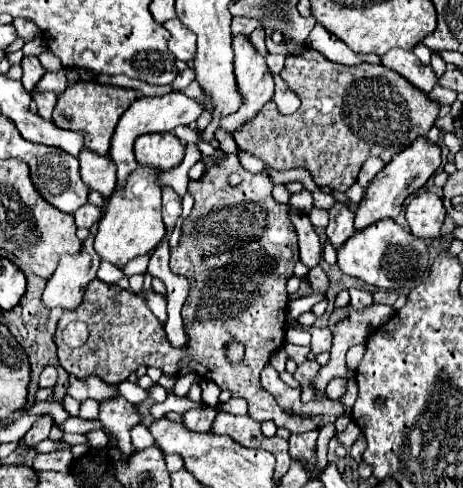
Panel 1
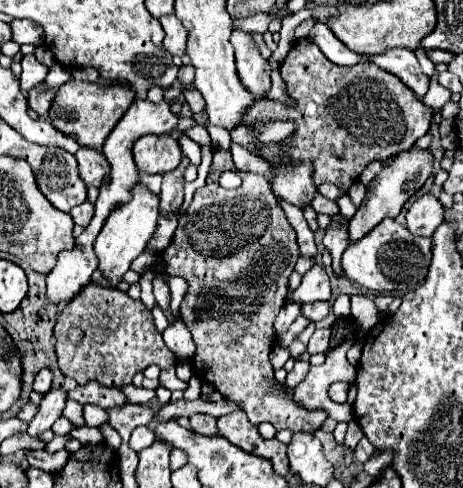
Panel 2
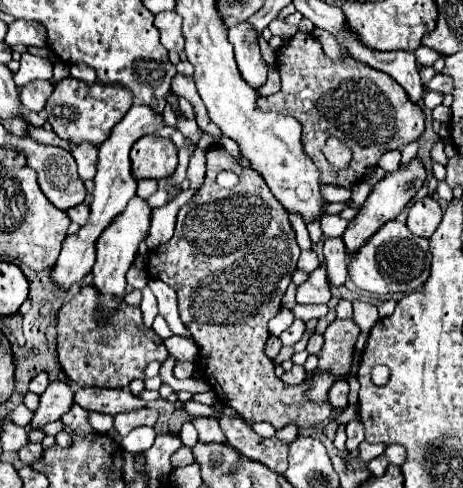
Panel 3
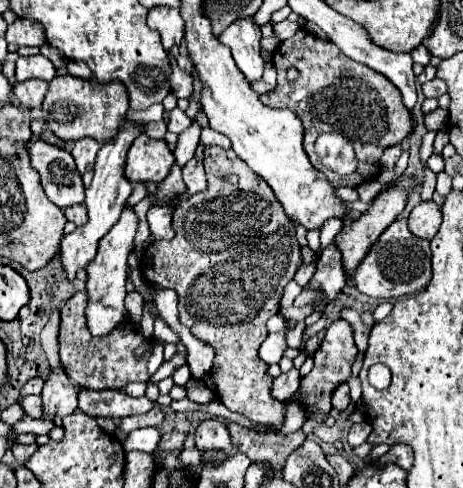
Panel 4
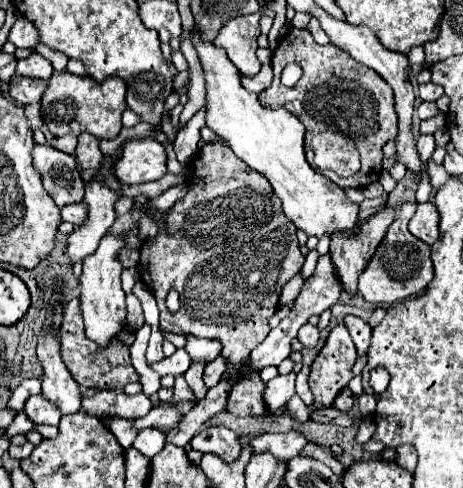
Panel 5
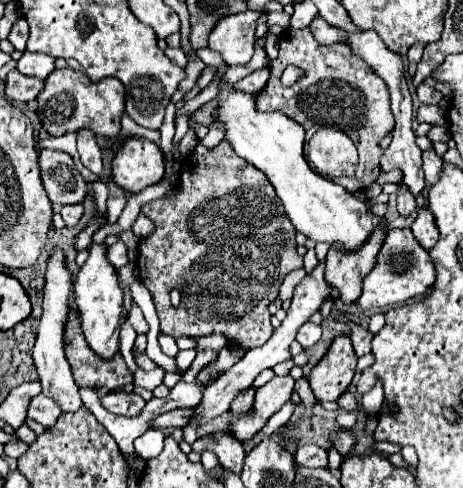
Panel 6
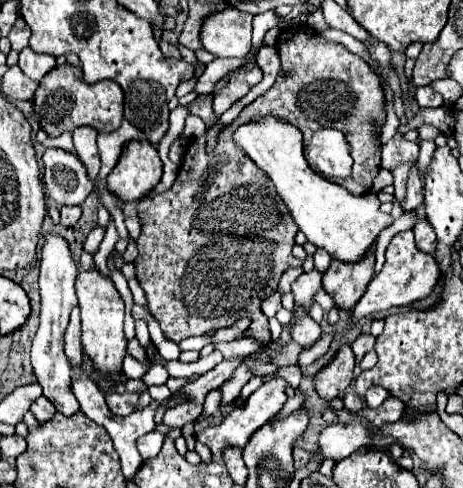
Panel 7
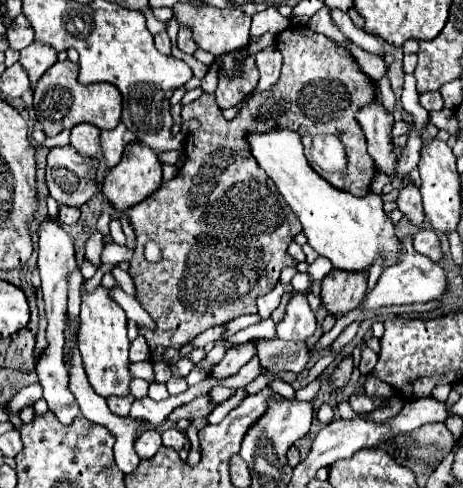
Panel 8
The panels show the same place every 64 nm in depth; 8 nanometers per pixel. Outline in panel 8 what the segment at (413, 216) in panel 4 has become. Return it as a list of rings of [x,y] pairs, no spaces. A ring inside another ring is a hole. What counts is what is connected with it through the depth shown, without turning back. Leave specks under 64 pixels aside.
[[[418,230],[418,234],[412,240],[412,246],[418,254],[428,256],[432,262],[440,262],[442,260],[442,250],[440,250],[440,242],[438,236],[432,230]]]

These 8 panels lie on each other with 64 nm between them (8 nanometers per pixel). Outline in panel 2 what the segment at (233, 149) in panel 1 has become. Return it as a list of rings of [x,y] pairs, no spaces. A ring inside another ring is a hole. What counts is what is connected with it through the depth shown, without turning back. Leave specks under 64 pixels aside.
[[[209,121],[206,122],[205,128],[209,133],[212,140],[212,145],[216,150],[226,151],[228,148],[228,151],[230,151],[229,148],[230,148],[231,136],[226,129],[220,126],[211,125]]]

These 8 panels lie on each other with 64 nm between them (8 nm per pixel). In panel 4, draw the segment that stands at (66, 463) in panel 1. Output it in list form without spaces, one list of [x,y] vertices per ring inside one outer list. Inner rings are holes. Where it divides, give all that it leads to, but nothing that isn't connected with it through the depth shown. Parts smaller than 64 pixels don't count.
[[[28,444],[28,446],[14,446],[12,448],[12,454],[14,454],[14,458],[16,460],[20,460],[20,462],[26,462],[32,454],[34,454],[34,450],[38,448],[38,444]]]

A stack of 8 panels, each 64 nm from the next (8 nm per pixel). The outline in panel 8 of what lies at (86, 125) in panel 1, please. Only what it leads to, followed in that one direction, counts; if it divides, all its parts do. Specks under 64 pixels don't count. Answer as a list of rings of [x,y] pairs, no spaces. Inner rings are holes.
[[[64,60],[48,68],[38,80],[38,86],[34,90],[34,110],[36,110],[36,120],[44,126],[46,136],[56,136],[64,128],[74,128],[76,124],[82,124],[82,122],[94,124],[100,130],[112,130],[120,124],[122,96],[118,88],[106,82],[88,84],[88,86],[80,84],[78,64]]]

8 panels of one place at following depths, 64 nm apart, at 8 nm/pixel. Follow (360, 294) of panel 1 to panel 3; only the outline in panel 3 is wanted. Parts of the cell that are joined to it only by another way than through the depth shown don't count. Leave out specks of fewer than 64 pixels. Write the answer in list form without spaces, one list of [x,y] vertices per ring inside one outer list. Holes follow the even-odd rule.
[[[354,302],[354,322],[360,326],[362,332],[368,332],[378,320],[376,306],[368,302]]]

